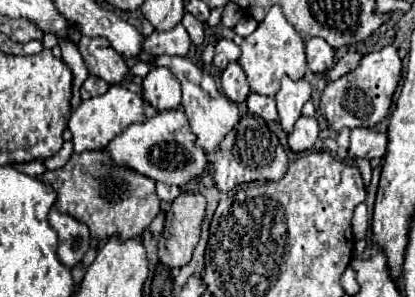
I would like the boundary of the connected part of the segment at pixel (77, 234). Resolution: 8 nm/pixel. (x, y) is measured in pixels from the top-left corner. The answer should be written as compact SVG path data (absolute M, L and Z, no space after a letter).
M55 208L49 212L49 224L59 234L59 248L57 248L59 260L67 268L73 268L75 264L81 262L81 258L89 250L91 236L87 226L69 214L57 212Z

